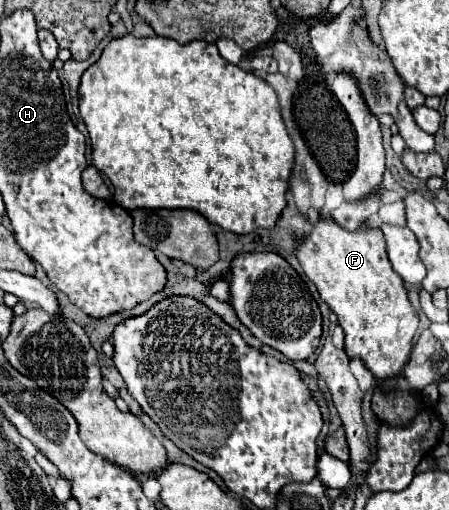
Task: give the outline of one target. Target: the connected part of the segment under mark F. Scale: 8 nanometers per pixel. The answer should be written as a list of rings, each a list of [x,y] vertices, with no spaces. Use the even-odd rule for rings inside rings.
[[[319,215],[317,221],[309,221],[311,233],[295,239],[295,255],[305,271],[305,275],[317,285],[321,299],[337,313],[339,325],[345,331],[345,351],[349,357],[361,357],[365,367],[383,383],[383,389],[389,391],[395,385],[395,379],[403,373],[405,363],[409,361],[409,353],[413,347],[413,337],[419,325],[419,317],[413,311],[407,289],[403,281],[393,273],[387,251],[385,251],[385,237],[383,231],[377,227],[359,227],[355,231],[343,229],[339,223],[333,221],[331,215]]]

